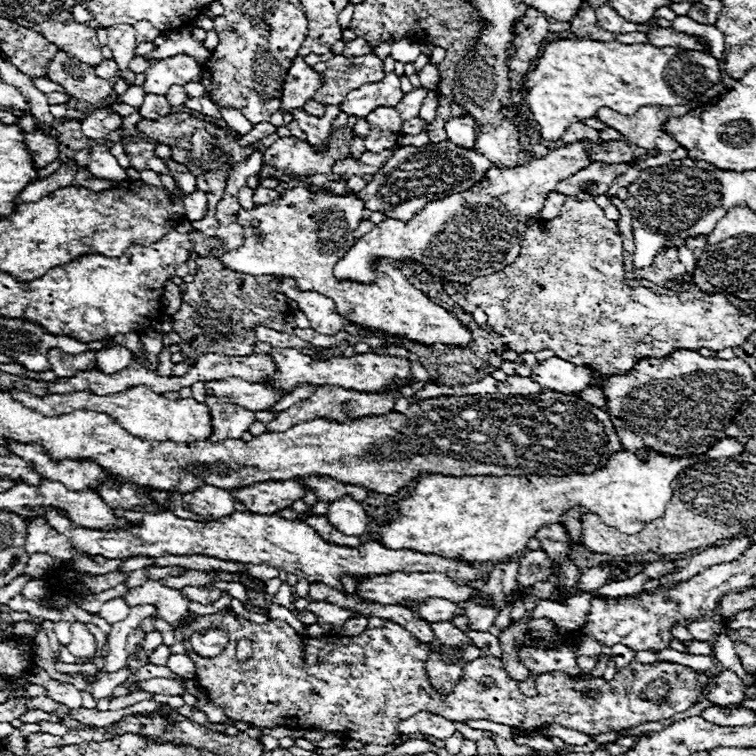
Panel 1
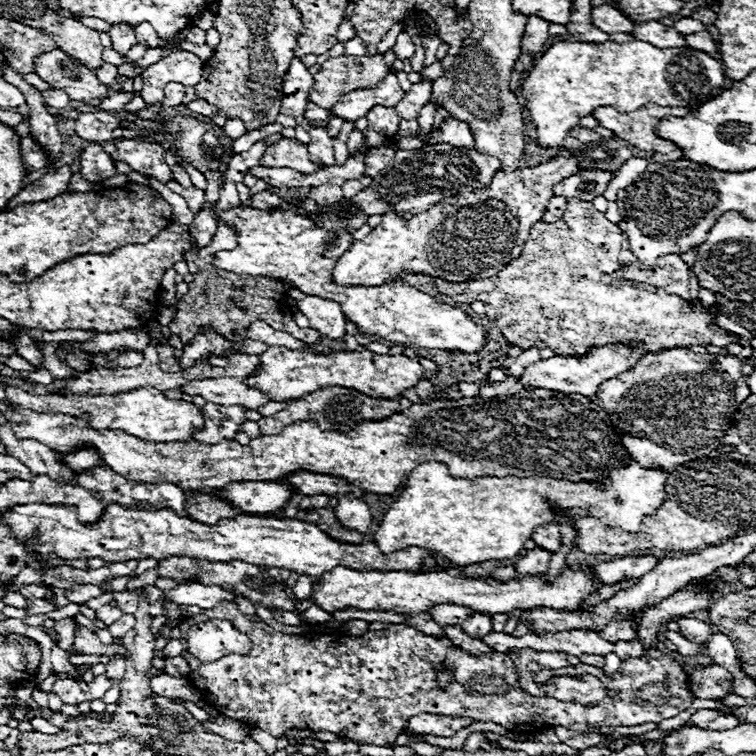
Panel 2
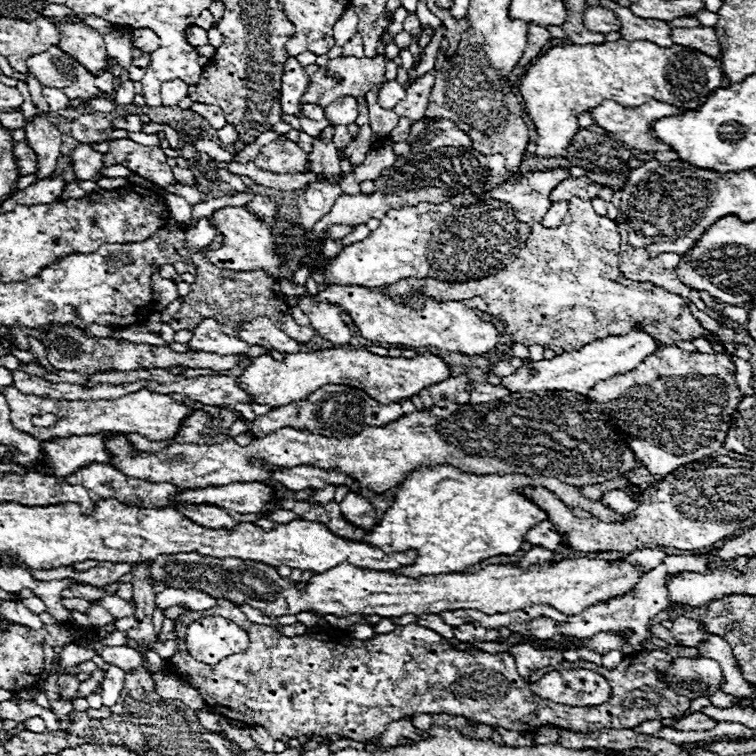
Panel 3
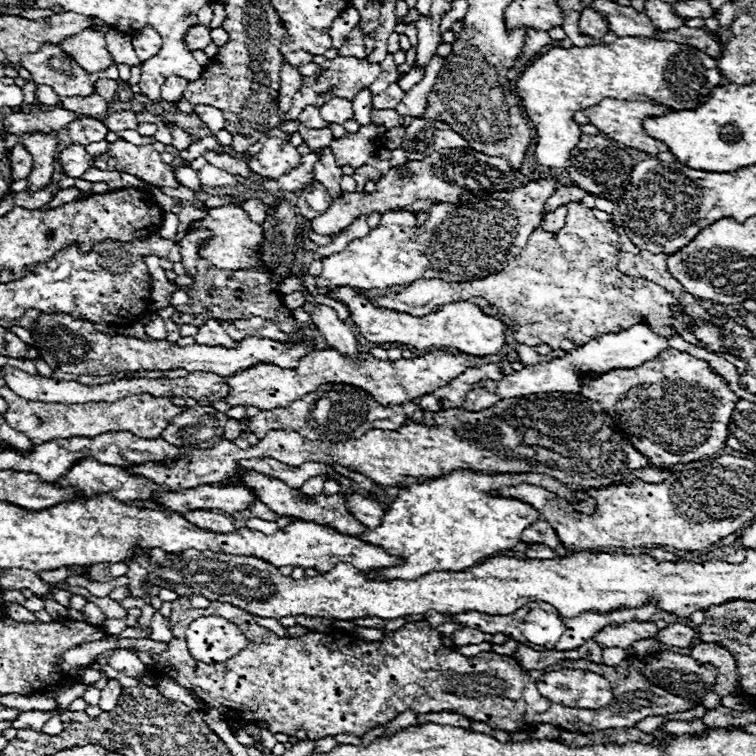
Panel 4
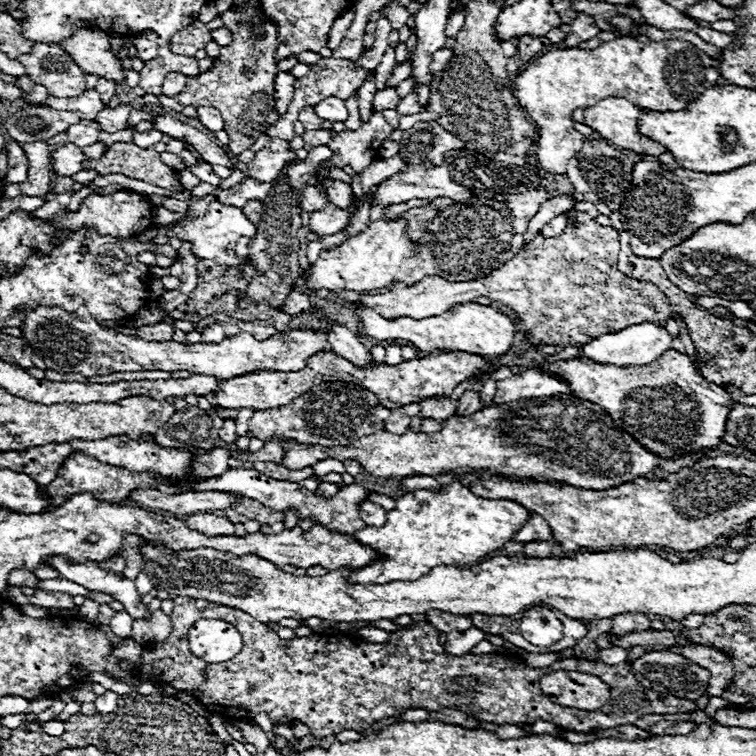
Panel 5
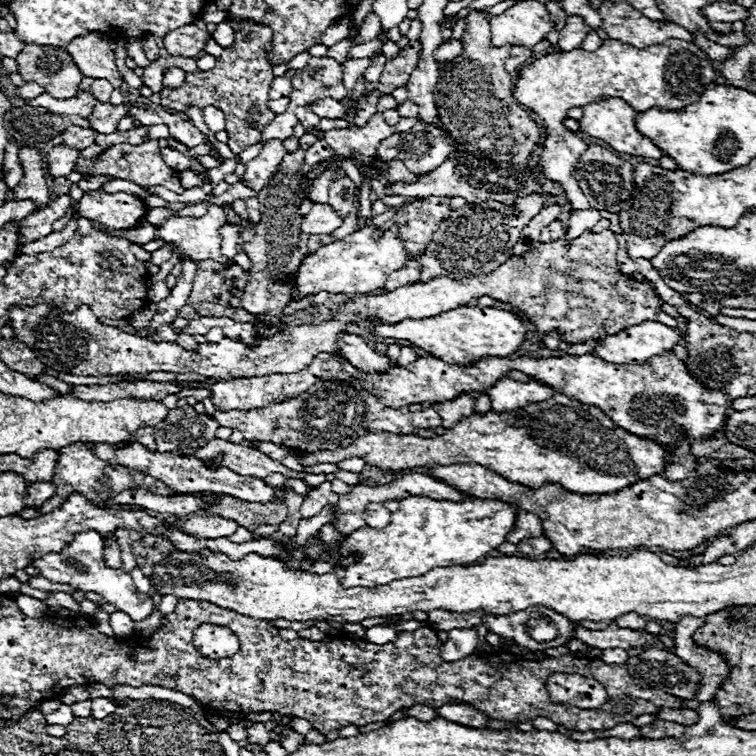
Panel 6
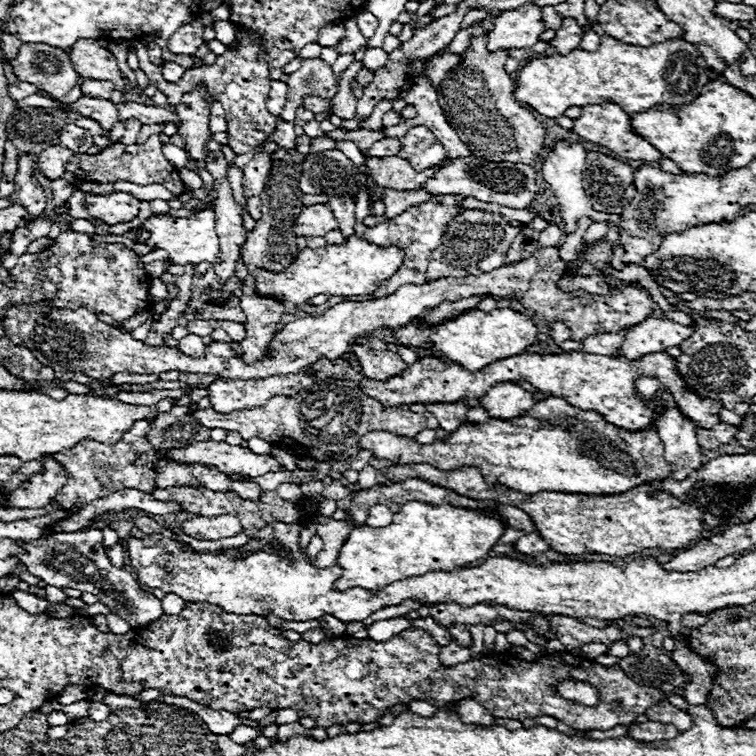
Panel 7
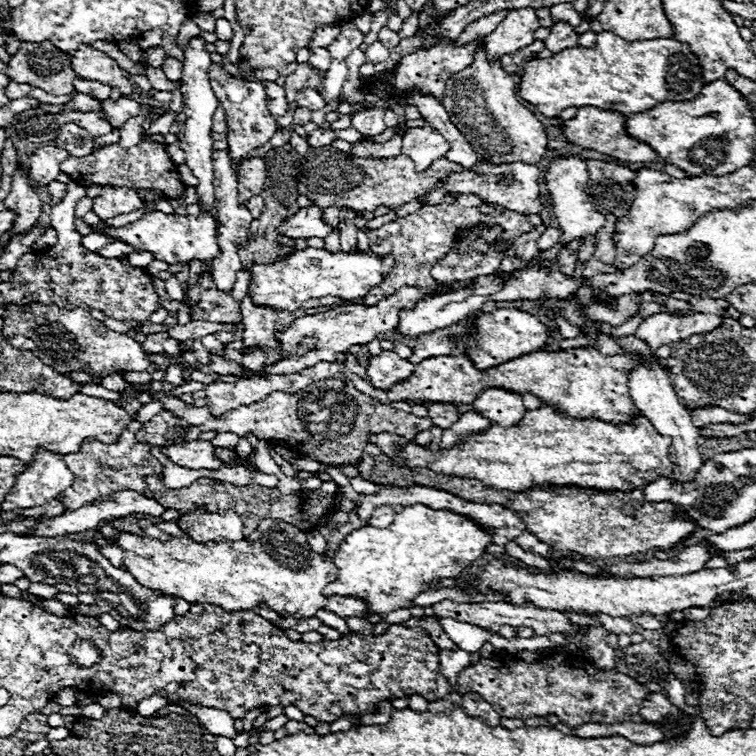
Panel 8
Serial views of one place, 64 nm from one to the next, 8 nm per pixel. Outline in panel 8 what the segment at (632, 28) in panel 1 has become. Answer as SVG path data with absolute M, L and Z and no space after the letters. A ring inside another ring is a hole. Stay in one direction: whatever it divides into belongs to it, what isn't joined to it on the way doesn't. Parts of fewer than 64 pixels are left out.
M558 22L558 24L554 24L554 28L550 28L550 36L544 40L544 44L550 52L556 54L566 48L578 46L578 38L580 38L580 34L576 34L570 24Z

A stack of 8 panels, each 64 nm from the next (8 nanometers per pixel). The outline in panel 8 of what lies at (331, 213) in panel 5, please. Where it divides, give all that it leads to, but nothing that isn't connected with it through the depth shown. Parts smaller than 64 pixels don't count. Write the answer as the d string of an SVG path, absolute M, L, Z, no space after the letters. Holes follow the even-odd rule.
M320 206L300 208L280 226L280 232L290 238L326 238L334 228L322 220L322 214Z

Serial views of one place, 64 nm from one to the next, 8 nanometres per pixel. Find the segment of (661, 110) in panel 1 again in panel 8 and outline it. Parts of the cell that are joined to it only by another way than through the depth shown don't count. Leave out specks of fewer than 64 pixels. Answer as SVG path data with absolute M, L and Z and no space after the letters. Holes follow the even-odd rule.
M586 106L586 108L580 108L578 114L566 122L564 134L570 142L580 144L584 148L598 150L602 154L608 154L608 156L620 160L620 162L654 162L658 158L658 154L648 144L644 144L642 140L628 136L624 124L626 124L626 116L620 112L602 110L596 106Z

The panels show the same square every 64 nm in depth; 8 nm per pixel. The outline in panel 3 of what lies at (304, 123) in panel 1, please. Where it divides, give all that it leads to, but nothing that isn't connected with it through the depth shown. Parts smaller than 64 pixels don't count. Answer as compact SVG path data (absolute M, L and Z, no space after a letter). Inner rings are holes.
M320 136L314 138L312 152L308 154L308 160L310 160L310 168L314 174L328 174L328 176L340 174L340 162L338 162L336 146L332 142L320 138Z

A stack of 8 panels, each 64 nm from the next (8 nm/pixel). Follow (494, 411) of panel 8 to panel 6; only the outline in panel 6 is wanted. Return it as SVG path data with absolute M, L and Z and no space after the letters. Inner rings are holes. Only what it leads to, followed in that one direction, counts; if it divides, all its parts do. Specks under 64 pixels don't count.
M502 378L490 388L488 394L490 394L492 410L502 412L502 410L510 410L510 408L514 410L514 408L526 406L530 402L548 400L556 392L558 392L556 388L546 386L542 382L536 382L536 380L518 382L518 380L512 380L512 378Z

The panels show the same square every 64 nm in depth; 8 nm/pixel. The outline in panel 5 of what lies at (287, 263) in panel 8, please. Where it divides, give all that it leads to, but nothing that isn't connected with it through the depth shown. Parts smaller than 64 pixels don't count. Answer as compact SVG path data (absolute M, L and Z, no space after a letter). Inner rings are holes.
M530 188L524 194L496 196L488 204L484 204L480 198L472 198L464 204L458 202L442 208L438 216L428 222L428 230L424 232L424 238L420 238L420 244L410 244L406 234L408 224L404 218L382 218L372 222L366 232L348 238L342 246L322 250L320 258L310 266L308 288L364 292L386 288L392 282L410 286L424 276L440 276L450 282L478 280L502 268L518 254L518 250L524 246L528 222L536 216L544 200L548 200L546 188Z

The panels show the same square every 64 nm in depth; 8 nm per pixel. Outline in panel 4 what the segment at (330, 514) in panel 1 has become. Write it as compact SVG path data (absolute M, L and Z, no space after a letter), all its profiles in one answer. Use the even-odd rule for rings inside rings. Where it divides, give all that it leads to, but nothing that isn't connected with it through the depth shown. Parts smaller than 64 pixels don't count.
M352 494L346 502L346 508L350 510L350 514L356 516L358 522L362 522L366 528L376 528L382 522L384 510L380 508L378 502L364 498L360 494Z

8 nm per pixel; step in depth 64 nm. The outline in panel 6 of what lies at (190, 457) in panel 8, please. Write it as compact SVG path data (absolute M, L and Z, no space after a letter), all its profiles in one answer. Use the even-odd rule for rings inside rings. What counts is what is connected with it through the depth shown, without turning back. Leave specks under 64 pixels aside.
M218 438L210 440L210 444L206 444L204 448L190 448L188 454L196 456L200 460L210 460L218 452L224 452L224 466L242 476L258 476L258 478L266 478L270 474L282 474L284 478L304 478L306 476L306 472L294 472L254 448L232 444L232 442L218 440Z

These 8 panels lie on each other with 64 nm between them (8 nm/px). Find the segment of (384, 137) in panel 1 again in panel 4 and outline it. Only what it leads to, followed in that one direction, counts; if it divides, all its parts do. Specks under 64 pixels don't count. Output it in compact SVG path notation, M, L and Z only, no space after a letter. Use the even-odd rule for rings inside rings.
M388 54L388 56L384 58L384 62L382 62L382 76L378 76L378 78L380 78L380 80L374 82L374 84L369 87L372 96L376 96L380 90L386 90L388 84L392 84L392 82L398 80L396 62L394 62L394 56L392 56L392 54ZM372 108L372 122L378 124L378 126L384 126L386 130L400 125L402 121L403 117L394 108L388 108L388 110L376 110L376 108Z

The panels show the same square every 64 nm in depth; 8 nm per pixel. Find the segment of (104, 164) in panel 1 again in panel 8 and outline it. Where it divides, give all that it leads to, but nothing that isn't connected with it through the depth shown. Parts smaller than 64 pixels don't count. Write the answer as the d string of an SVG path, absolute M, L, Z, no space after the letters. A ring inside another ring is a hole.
M44 146L38 148L32 156L30 156L30 178L34 178L38 184L50 184L52 180L58 178L60 164L68 158L70 154L64 148L58 146Z

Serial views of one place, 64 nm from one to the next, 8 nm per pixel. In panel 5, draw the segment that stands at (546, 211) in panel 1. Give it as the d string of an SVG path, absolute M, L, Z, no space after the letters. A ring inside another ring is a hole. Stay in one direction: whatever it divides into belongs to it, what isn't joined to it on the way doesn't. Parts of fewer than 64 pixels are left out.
M558 214L558 216L554 216L554 218L542 228L542 234L544 234L544 236L558 236L558 234L564 232L566 226L568 226L566 214Z

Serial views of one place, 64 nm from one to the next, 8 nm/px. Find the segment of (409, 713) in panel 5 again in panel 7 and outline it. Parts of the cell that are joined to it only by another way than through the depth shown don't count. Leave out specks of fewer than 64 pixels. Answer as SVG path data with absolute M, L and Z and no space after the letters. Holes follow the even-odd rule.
M414 700L414 702L410 702L410 712L428 718L430 714L436 714L436 706L432 706L428 702L422 702L422 700Z

